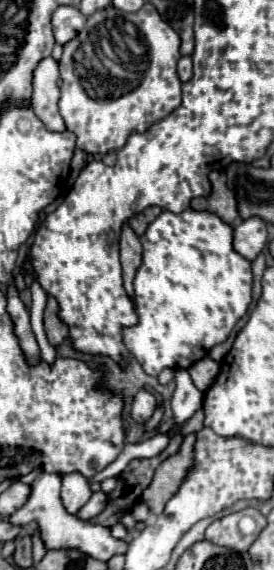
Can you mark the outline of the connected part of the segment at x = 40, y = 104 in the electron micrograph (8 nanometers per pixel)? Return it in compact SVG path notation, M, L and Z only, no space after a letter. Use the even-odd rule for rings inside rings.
M45 57L39 61L33 73L33 95L31 95L31 105L35 109L35 115L45 123L47 129L51 131L63 131L65 121L59 115L59 67L53 57Z

